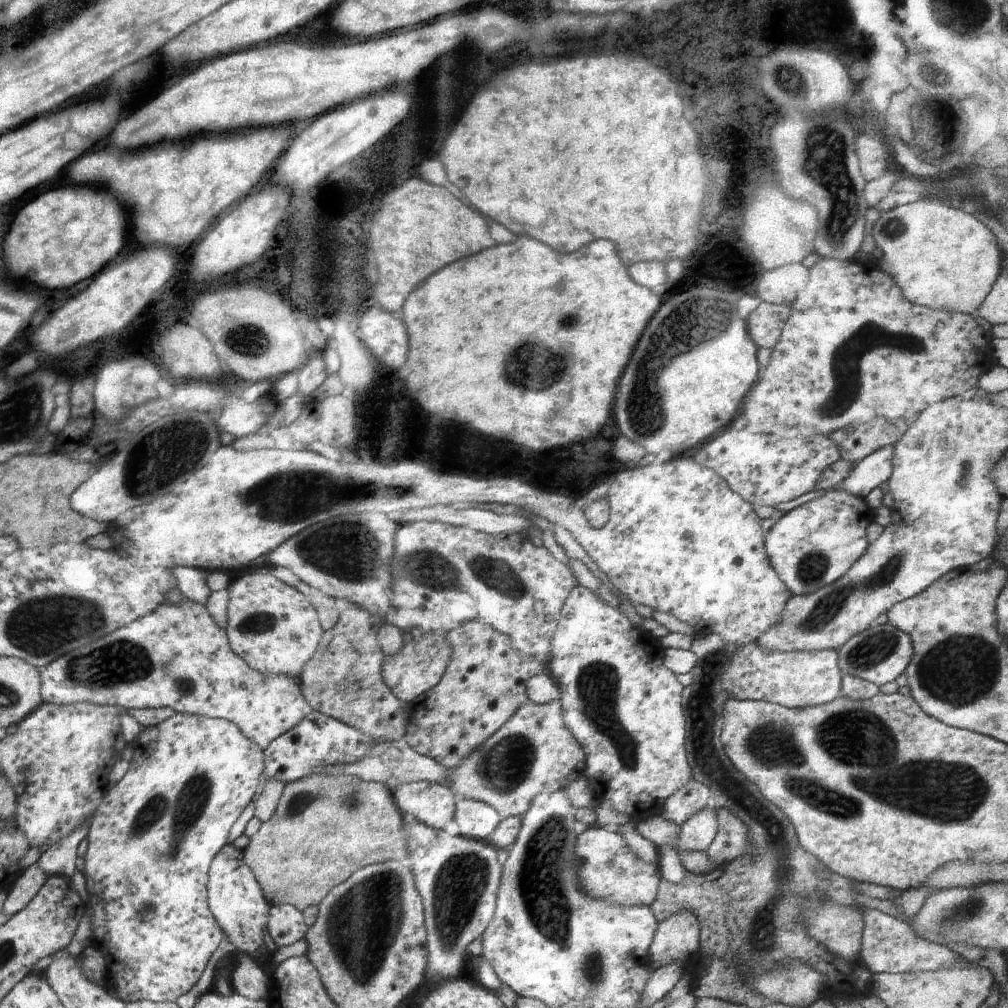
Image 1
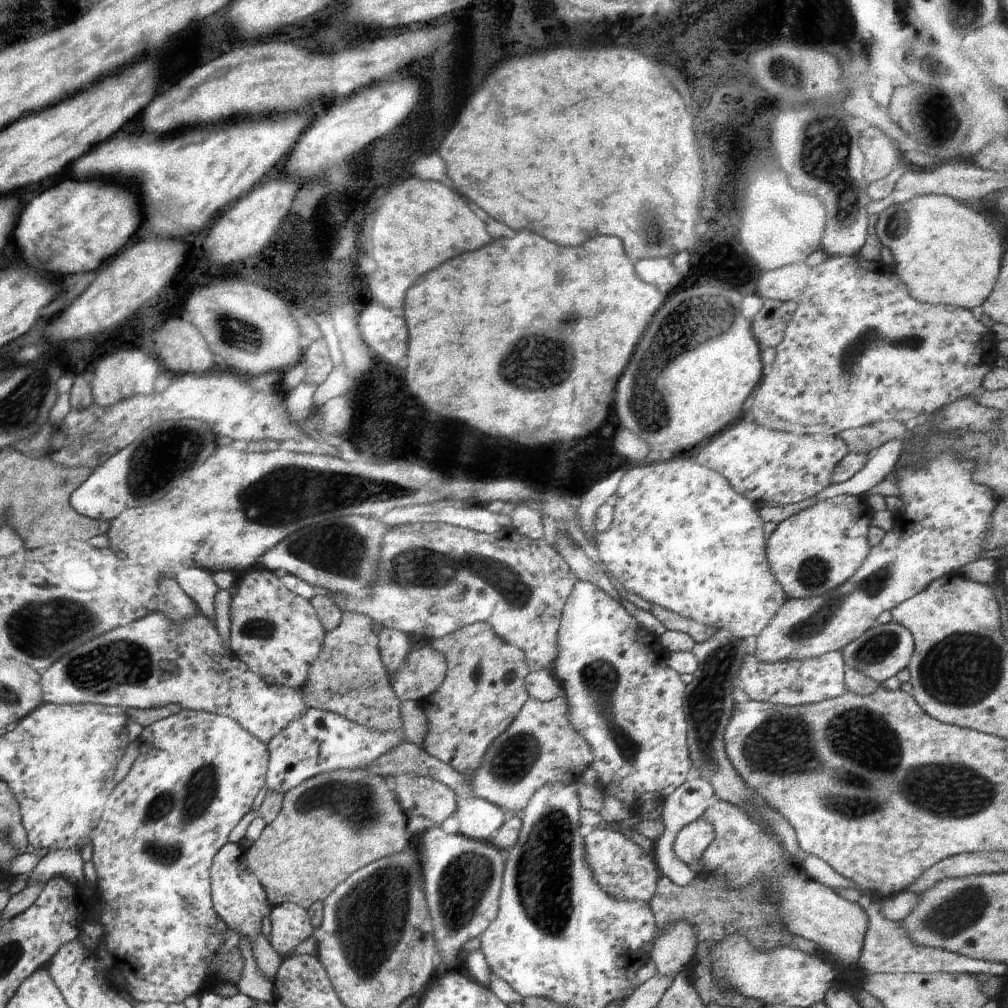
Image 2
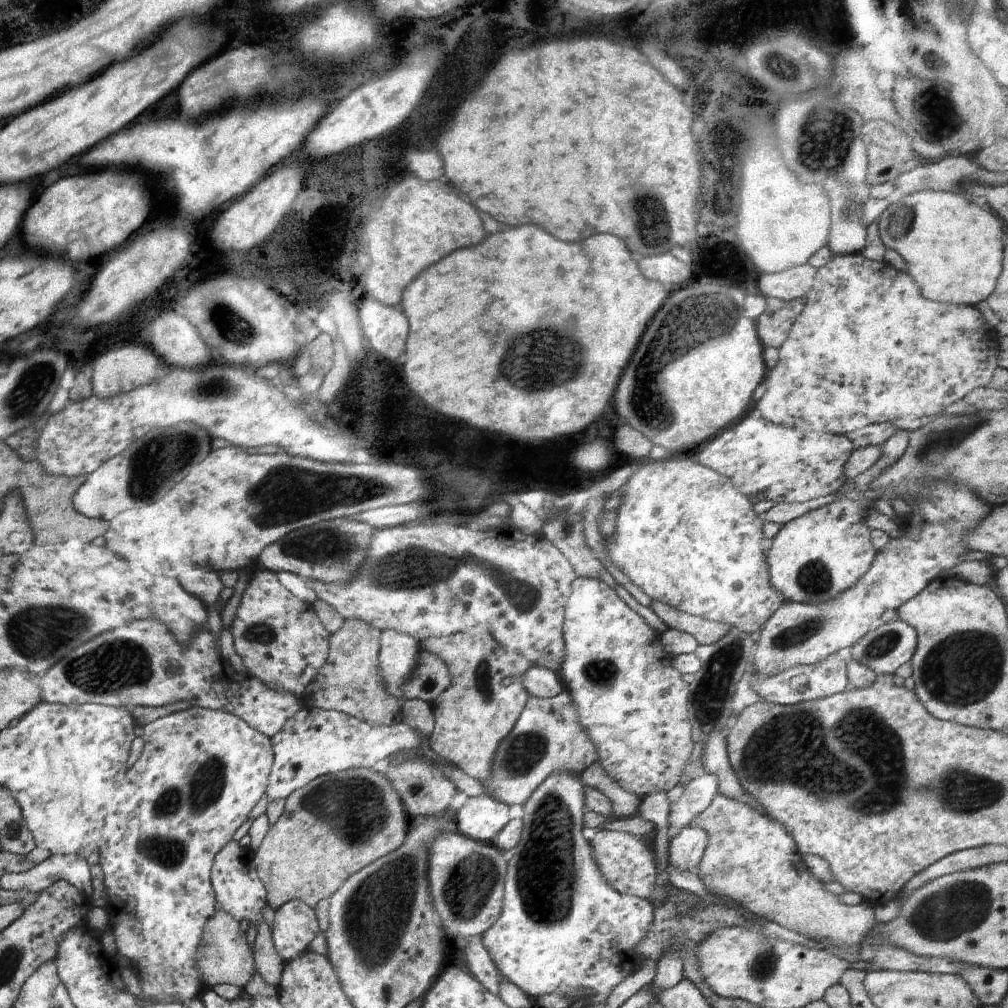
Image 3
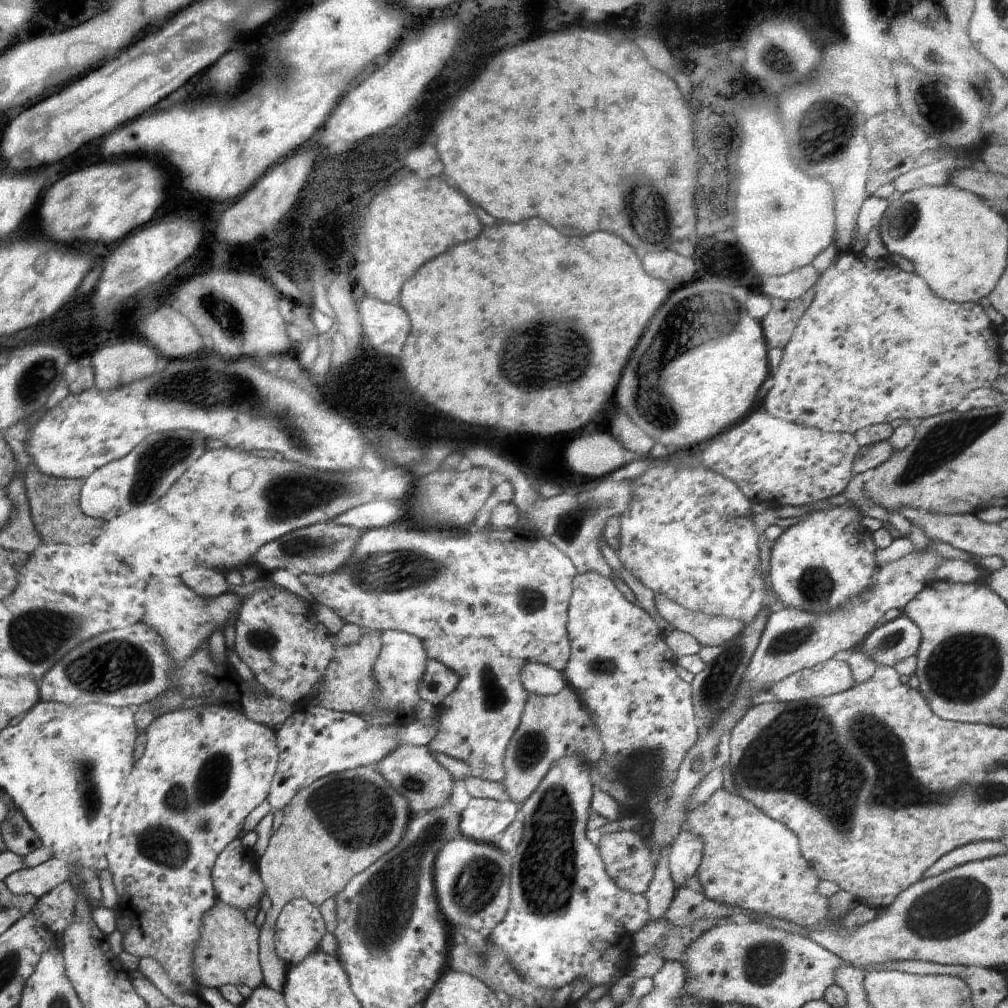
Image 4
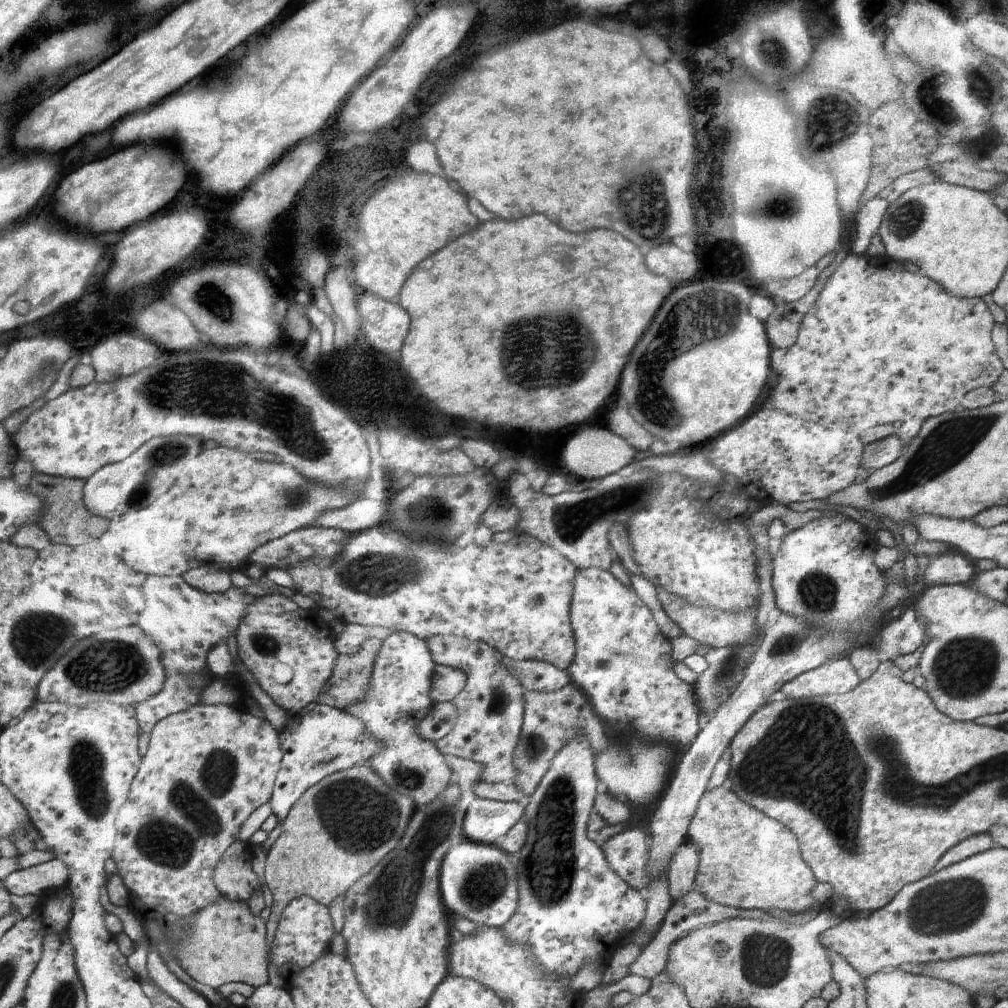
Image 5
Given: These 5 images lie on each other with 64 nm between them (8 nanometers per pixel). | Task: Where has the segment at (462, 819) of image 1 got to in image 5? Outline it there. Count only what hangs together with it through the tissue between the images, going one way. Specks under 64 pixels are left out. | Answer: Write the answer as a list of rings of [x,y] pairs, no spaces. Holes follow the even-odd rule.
[[[477,797],[466,811],[464,835],[468,841],[500,844],[510,828],[523,818],[525,805]]]

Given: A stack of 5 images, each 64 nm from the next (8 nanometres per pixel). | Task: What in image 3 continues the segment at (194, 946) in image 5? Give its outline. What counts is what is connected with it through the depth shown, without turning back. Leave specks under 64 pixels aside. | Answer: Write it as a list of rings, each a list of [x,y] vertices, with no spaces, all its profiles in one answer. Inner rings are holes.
[[[220,908],[217,915],[210,919],[206,928],[205,940],[198,954],[198,964],[201,968],[205,983],[235,984],[244,990],[246,983],[255,971],[253,948],[248,946],[246,933],[240,932],[240,921],[234,918],[226,909]]]

